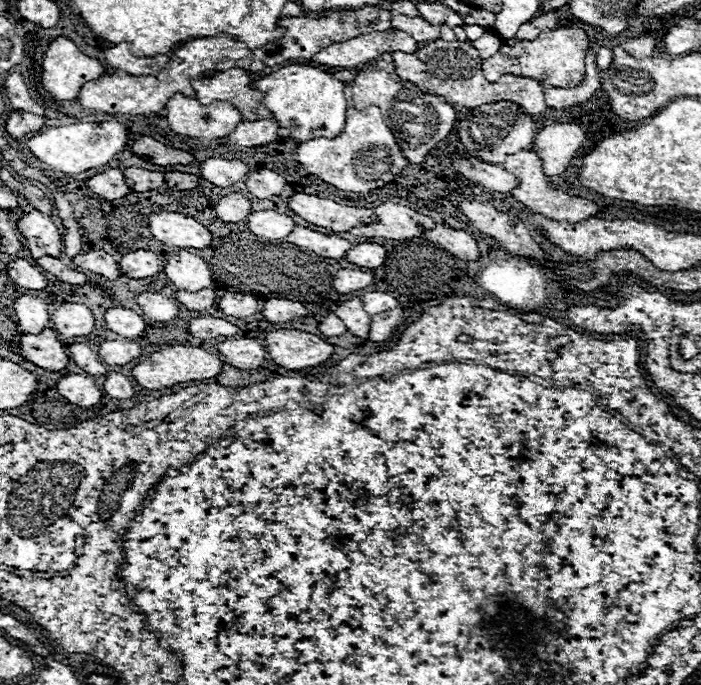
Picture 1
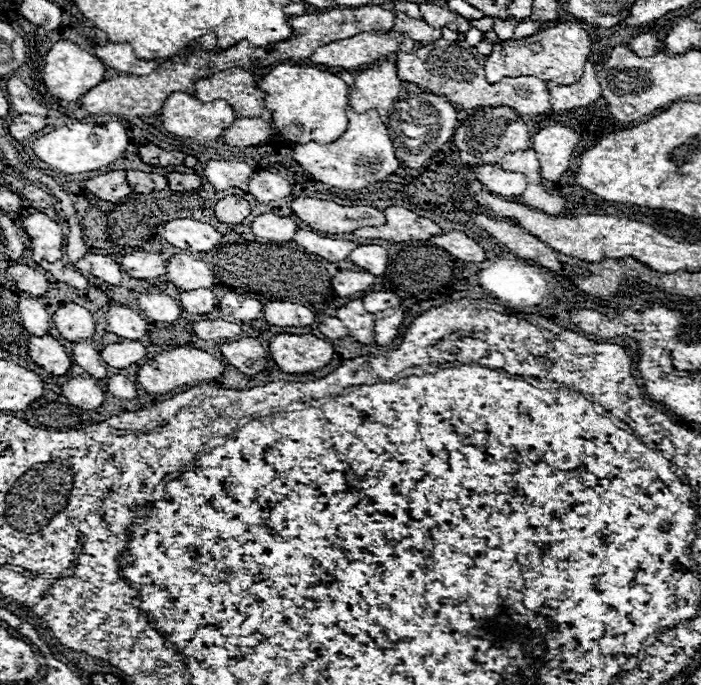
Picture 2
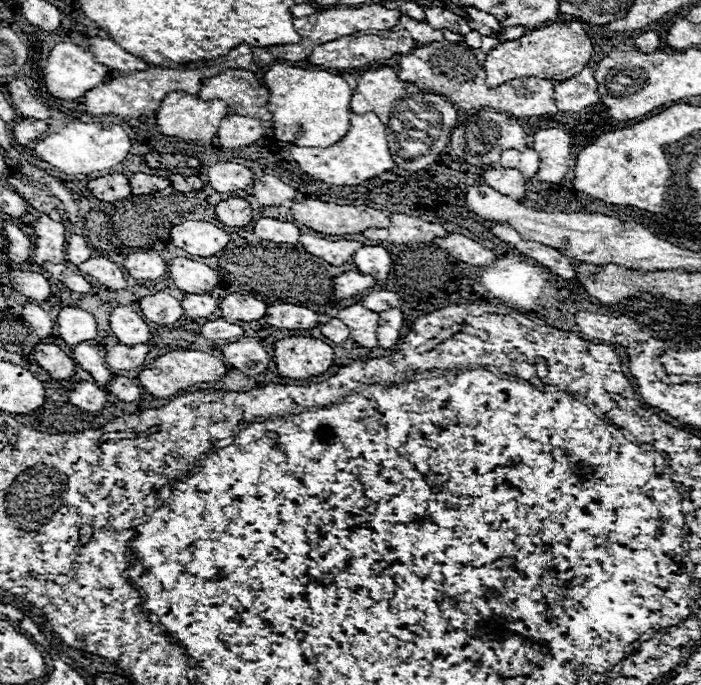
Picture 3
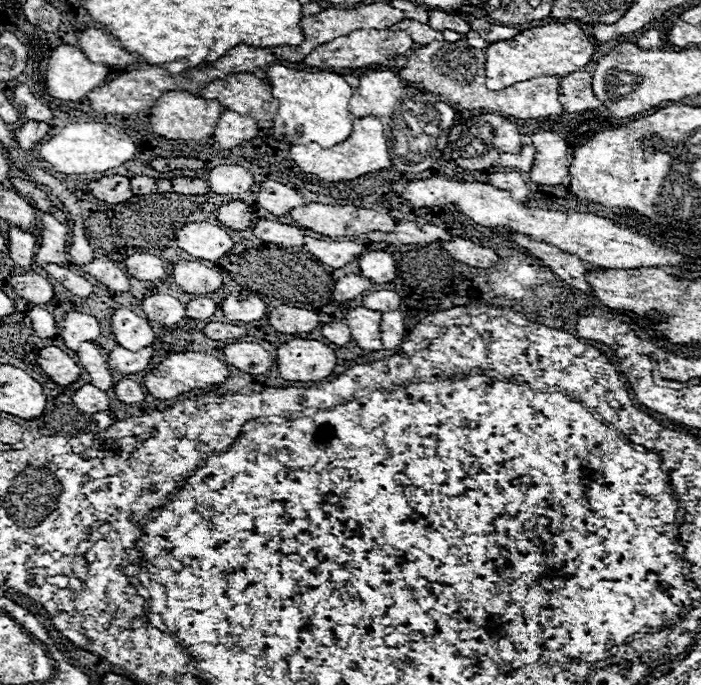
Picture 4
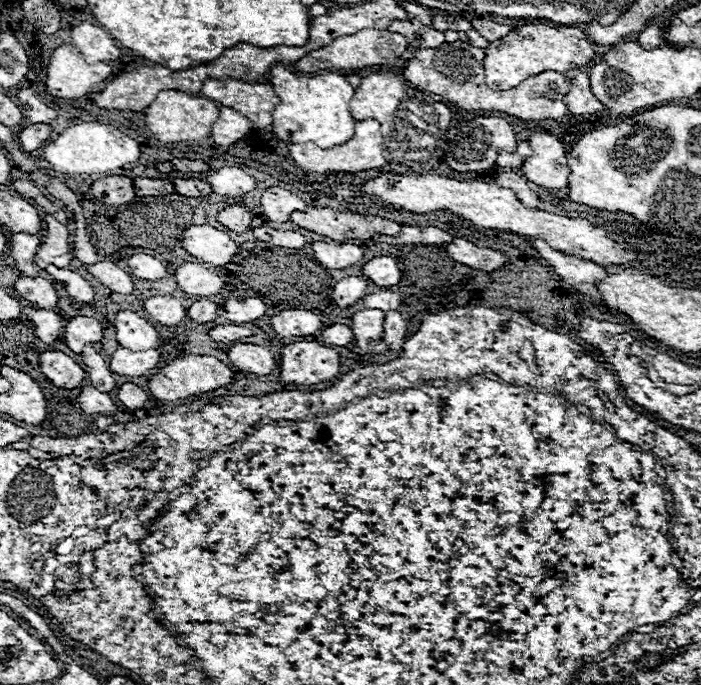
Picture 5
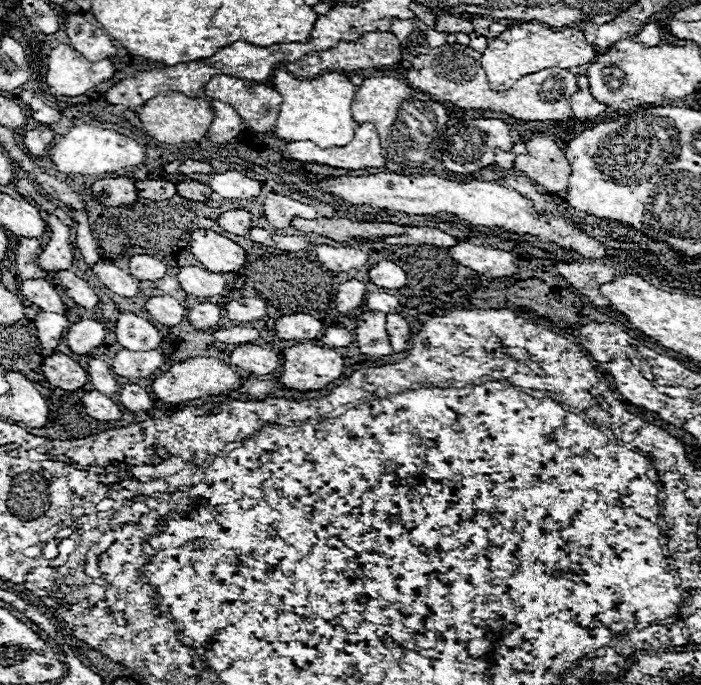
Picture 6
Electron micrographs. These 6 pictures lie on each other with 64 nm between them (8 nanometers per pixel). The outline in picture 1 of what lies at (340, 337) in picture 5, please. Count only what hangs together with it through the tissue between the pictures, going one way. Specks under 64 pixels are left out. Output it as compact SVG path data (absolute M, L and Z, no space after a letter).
M328 314L328 316L318 320L318 330L324 336L340 336L340 334L346 332L346 326L344 326L344 322L336 314Z

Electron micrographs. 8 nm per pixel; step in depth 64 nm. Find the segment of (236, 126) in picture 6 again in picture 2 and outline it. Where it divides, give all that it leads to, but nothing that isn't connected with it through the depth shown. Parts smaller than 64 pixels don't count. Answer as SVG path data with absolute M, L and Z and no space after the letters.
M238 118L222 138L228 146L258 146L268 142L272 136L272 124L262 118Z

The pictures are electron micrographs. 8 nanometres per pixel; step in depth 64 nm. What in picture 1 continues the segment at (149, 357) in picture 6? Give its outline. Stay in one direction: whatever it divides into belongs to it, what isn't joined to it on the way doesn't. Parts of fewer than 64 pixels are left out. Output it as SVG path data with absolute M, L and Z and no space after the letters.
M106 340L100 344L98 354L104 358L106 364L116 364L122 366L142 354L140 344L130 342L130 340Z

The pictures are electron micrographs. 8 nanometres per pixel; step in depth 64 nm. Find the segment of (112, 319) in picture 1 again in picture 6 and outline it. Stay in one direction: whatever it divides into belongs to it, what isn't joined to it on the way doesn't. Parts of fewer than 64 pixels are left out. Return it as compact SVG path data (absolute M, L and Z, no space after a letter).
M122 312L116 322L116 338L120 346L126 350L154 350L160 346L162 338L156 326L152 326L146 318L140 318L132 312Z

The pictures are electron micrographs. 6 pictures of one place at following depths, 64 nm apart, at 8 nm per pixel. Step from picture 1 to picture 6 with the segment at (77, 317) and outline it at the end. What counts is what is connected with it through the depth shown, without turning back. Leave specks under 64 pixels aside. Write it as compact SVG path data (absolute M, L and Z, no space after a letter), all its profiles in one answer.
M82 318L68 328L66 344L74 354L90 354L92 348L104 342L104 336L106 336L106 328L100 322Z

